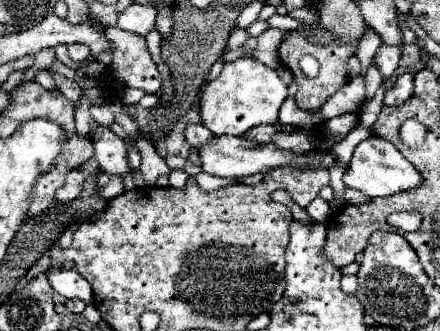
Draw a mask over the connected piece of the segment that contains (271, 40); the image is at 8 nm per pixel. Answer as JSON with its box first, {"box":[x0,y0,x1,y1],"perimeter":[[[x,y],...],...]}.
{"box":[254,28,290,68],"perimeter":[[[268,28],[264,34],[258,36],[258,48],[254,50],[254,58],[270,68],[278,68],[278,46],[286,36],[290,36],[288,30]]]}

